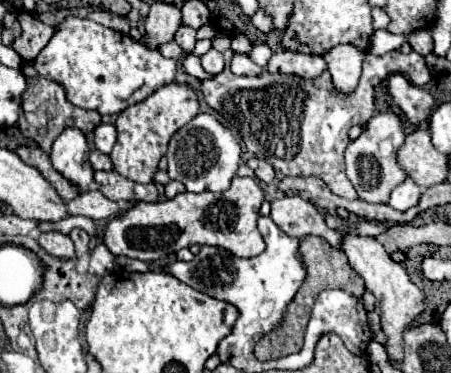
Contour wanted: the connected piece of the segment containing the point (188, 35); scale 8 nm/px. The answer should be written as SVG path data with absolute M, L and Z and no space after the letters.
M181 26L177 32L175 32L175 42L185 50L185 52L193 52L195 48L195 30L189 28L189 26Z

